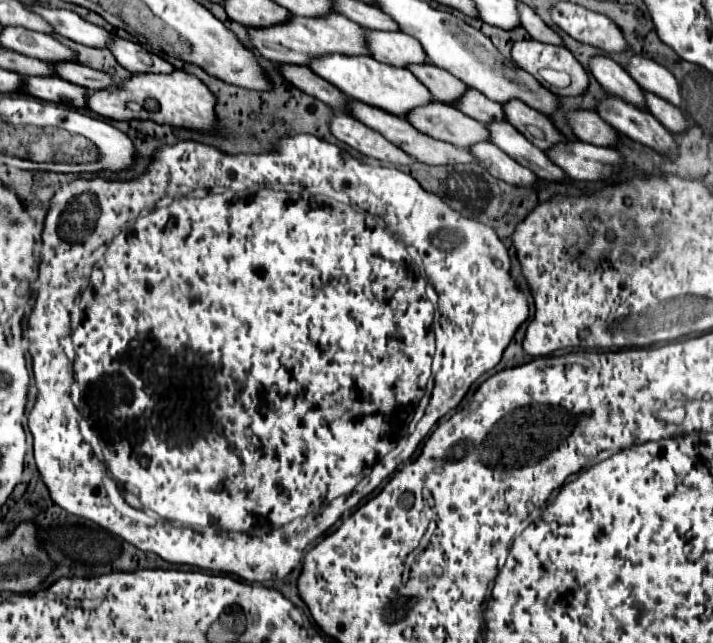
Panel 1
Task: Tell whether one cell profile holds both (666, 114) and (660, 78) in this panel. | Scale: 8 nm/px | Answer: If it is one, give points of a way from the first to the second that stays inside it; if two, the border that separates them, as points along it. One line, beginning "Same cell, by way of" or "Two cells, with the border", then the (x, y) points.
Two cells, with the border (645, 92), (653, 93), (654, 95), (657, 95), (658, 97), (665, 99), (666, 101), (668, 101), (668, 103), (674, 105), (674, 107), (680, 108)

